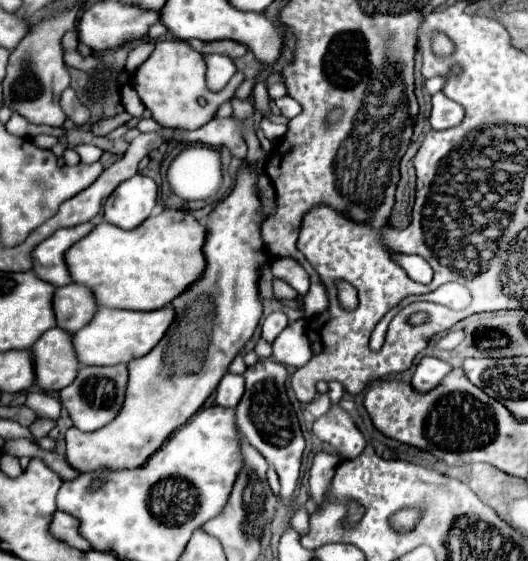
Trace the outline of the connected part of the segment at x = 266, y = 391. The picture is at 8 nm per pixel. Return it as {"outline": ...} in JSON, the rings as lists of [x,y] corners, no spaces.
{"outline":[[[258,360],[254,366],[246,368],[246,392],[236,406],[236,426],[242,432],[242,436],[252,444],[270,466],[276,468],[280,476],[280,498],[288,500],[296,488],[298,476],[300,476],[300,460],[304,452],[304,436],[298,426],[296,412],[286,396],[286,378],[288,370],[280,362],[272,360]]]}

